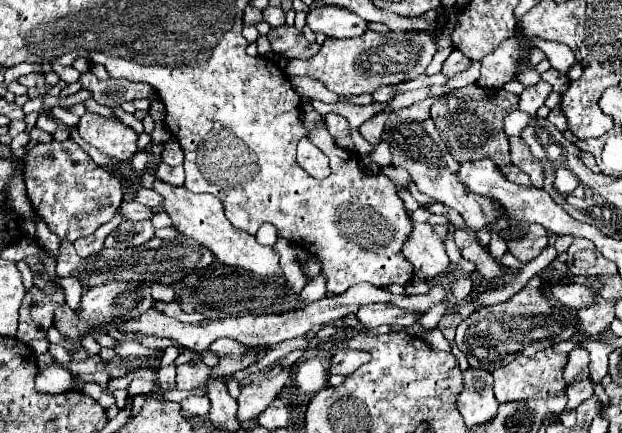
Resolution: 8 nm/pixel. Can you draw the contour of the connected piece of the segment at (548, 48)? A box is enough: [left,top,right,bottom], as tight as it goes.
[533,37,575,73]

